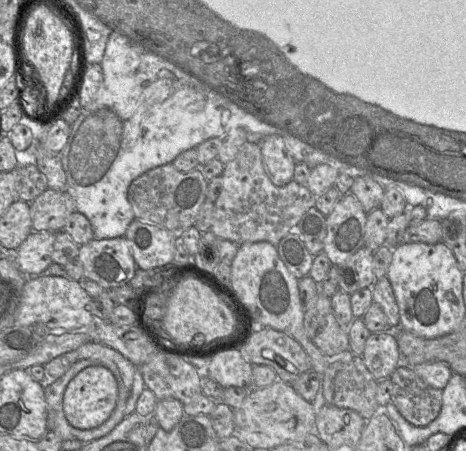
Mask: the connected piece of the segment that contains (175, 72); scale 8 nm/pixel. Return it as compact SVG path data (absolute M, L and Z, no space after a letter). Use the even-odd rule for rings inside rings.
M117 32L110 34L100 64L103 70L101 86L92 103L82 108L78 118L71 125L67 142L60 151L66 176L65 191L73 198L76 211L89 220L96 239L124 237L128 226L135 219L127 192L136 178L153 168L171 163L182 152L196 148L210 138L222 137L236 128L245 130L249 142L258 142L269 135L281 136L295 162L303 162L310 168L327 164L353 179L361 176L371 177L374 174L362 168L350 169L337 159L285 131L260 121L181 68L147 52Z

